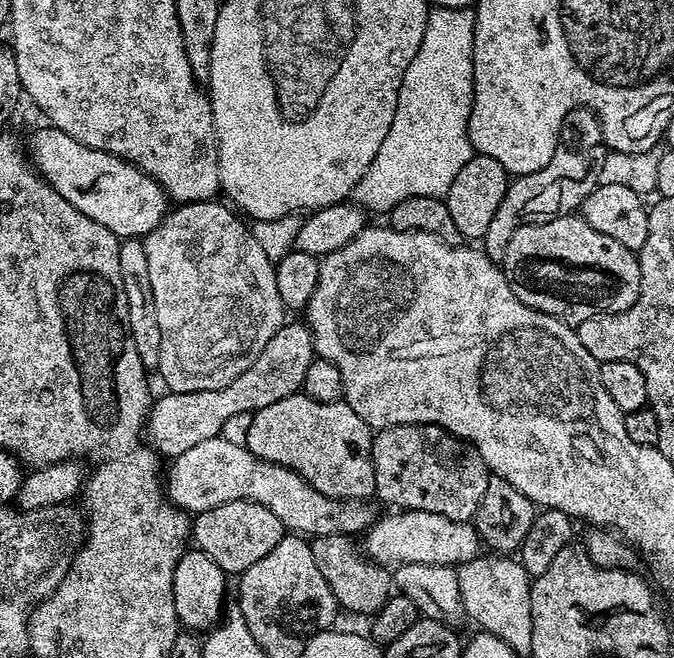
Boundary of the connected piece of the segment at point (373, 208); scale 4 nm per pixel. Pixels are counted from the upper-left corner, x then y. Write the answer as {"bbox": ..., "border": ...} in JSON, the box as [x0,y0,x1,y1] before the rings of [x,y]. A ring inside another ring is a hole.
{"bbox":[351,8,476,214],"border":[[[432,8],[429,11],[426,34],[422,34],[422,46],[418,46],[418,54],[414,54],[414,62],[410,62],[410,66],[406,66],[406,74],[402,74],[402,86],[398,90],[398,106],[394,110],[394,122],[390,122],[390,130],[382,142],[382,147],[378,149],[378,154],[374,154],[374,162],[370,162],[370,170],[366,170],[366,174],[362,174],[362,178],[352,188],[351,199],[359,204],[365,213],[381,212],[381,214],[387,214],[392,211],[394,206],[398,206],[398,202],[402,202],[406,198],[447,197],[454,178],[458,178],[462,166],[466,166],[466,162],[470,162],[470,158],[474,155],[474,149],[468,137],[468,119],[474,98],[475,21],[476,13],[472,8]]]}

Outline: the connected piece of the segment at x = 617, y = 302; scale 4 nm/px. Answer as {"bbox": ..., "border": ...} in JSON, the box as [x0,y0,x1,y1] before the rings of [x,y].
{"bbox":[502,214,640,326],"border":[[[579,214],[514,230],[502,267],[518,302],[573,326],[586,322],[586,318],[626,310],[634,306],[640,293],[637,253],[614,238],[606,238],[606,234],[598,234]]]}

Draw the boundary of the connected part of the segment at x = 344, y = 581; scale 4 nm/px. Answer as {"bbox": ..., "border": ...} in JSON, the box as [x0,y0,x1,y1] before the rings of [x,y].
{"bbox":[311,534,394,618],"border":[[[348,534],[315,537],[311,541],[314,562],[318,562],[318,570],[322,570],[322,578],[326,578],[326,582],[334,594],[337,605],[343,611],[345,608],[348,612],[357,612],[360,616],[371,618],[375,616],[378,610],[382,610],[382,606],[387,602],[388,597],[393,595],[394,585],[389,569],[377,564],[374,560],[368,559],[367,555],[357,545],[357,549],[352,545],[352,540],[353,537]]]}

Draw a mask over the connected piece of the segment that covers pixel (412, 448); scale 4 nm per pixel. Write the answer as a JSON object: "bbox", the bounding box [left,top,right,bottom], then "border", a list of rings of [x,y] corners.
{"bbox":[372,424,490,522],"border":[[[399,424],[379,429],[372,437],[372,461],[376,475],[375,499],[393,504],[391,507],[396,510],[426,510],[430,514],[442,514],[451,520],[465,522],[475,517],[478,502],[482,502],[482,494],[486,494],[486,482],[490,475],[475,448],[436,424]]]}

